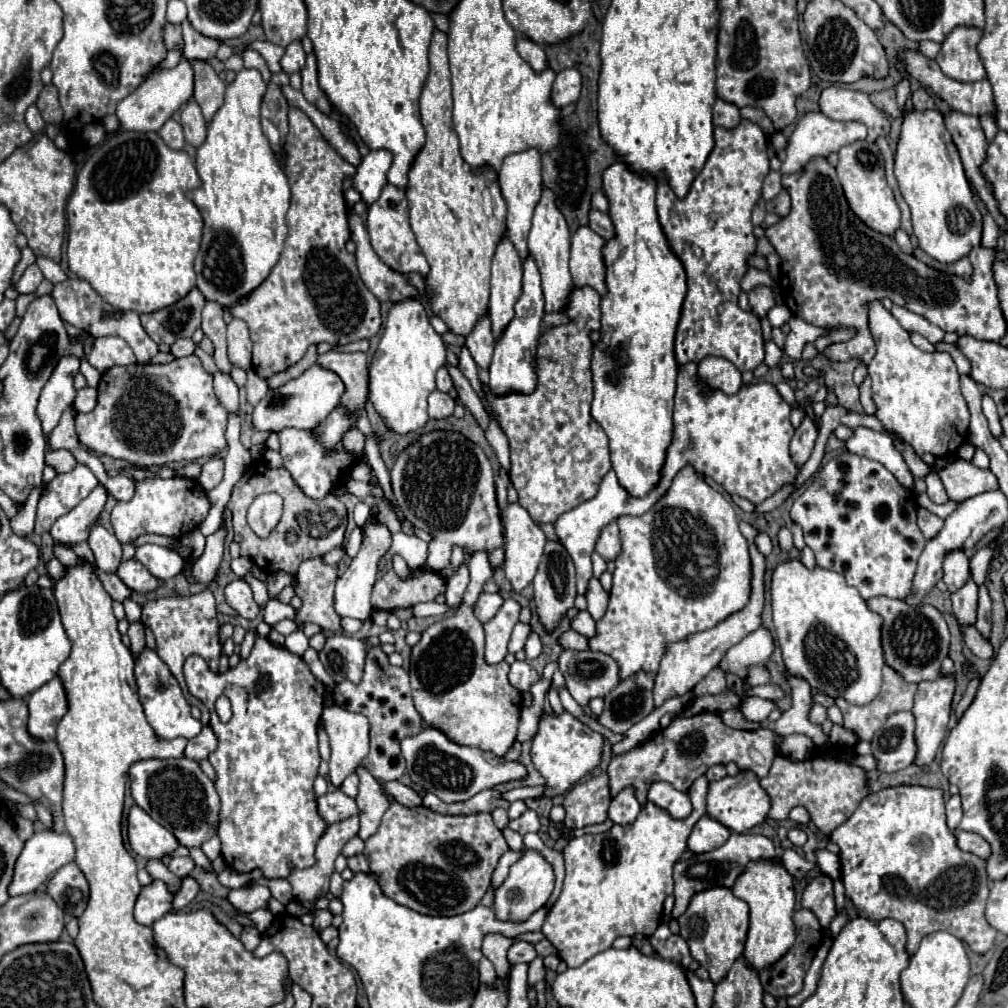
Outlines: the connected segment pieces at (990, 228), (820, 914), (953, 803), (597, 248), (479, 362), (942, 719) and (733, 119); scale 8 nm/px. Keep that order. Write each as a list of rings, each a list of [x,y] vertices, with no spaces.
[[[970,184],[970,188],[972,188],[972,194],[974,194],[974,202],[978,204],[978,210],[980,210],[980,214],[982,214],[982,218],[984,218],[984,230],[982,230],[982,246],[984,248],[992,248],[992,250],[998,250],[998,236],[1000,236],[1000,230],[998,230],[998,224],[994,222],[994,218],[990,216],[990,212],[986,210],[986,206],[984,206],[984,202],[978,198],[978,194],[976,194],[976,190],[974,190],[974,186]]]
[[[818,874],[804,890],[802,906],[818,918],[822,928],[828,928],[832,918],[836,916],[834,908],[834,894],[832,894],[832,880],[826,874]]]
[[[952,796],[952,798],[946,802],[946,824],[948,824],[948,828],[950,828],[952,832],[958,828],[960,818],[962,818],[960,796]]]
[[[588,226],[578,228],[578,232],[572,236],[570,272],[576,288],[590,286],[600,296],[608,294],[606,282],[604,282],[606,278],[606,264],[602,256],[604,246],[606,246],[606,240],[600,238],[596,232],[592,232]]]
[[[484,316],[476,328],[466,336],[464,346],[470,350],[474,362],[478,368],[488,368],[492,362],[492,352],[494,352],[494,336],[490,332],[490,320]]]
[[[940,676],[934,682],[922,682],[918,684],[918,692],[914,696],[914,706],[912,706],[912,714],[916,718],[916,730],[914,730],[914,738],[916,738],[916,766],[928,766],[942,740],[946,734],[946,726],[948,726],[948,718],[950,718],[950,702],[954,696],[954,678],[952,676]]]
[[[716,100],[714,110],[712,110],[712,122],[714,126],[722,126],[726,130],[732,130],[740,124],[740,110],[734,104],[726,104],[724,100]]]

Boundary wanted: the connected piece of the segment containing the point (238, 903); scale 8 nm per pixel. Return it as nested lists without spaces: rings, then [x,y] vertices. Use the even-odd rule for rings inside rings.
[[[266,886],[236,888],[228,892],[228,902],[242,912],[254,912],[258,908],[268,908],[268,900],[270,900],[270,890]]]

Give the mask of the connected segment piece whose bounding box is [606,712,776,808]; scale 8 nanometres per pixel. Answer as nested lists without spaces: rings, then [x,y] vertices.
[[[702,712],[688,718],[676,718],[668,728],[656,734],[652,740],[644,742],[642,746],[612,756],[610,766],[606,770],[610,780],[610,794],[616,796],[624,788],[634,788],[634,794],[640,806],[646,806],[648,788],[654,782],[668,782],[680,792],[688,792],[692,782],[706,774],[710,766],[716,764],[738,764],[740,770],[750,770],[756,778],[764,778],[770,770],[770,764],[776,756],[776,742],[774,732],[768,730],[732,730],[722,724],[718,714]]]

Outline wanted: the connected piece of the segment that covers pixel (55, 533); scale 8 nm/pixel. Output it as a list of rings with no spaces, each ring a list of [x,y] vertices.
[[[100,484],[76,508],[72,508],[66,516],[58,518],[50,530],[50,536],[54,538],[54,542],[64,546],[74,546],[84,542],[92,524],[98,520],[98,514],[106,504],[106,498],[108,498],[108,492]]]

